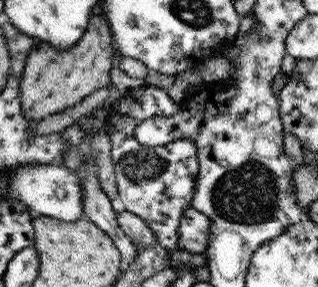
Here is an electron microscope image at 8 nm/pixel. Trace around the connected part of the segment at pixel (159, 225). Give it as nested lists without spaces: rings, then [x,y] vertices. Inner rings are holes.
[[[140,86],[130,91],[127,100],[120,101],[116,111],[110,109],[108,115],[107,133],[111,145],[111,158],[113,161],[113,170],[115,173],[115,184],[117,192],[125,205],[125,210],[135,213],[141,217],[150,229],[156,234],[157,240],[164,249],[179,249],[178,243],[178,226],[184,210],[191,207],[197,173],[199,172],[199,163],[197,160],[196,144],[191,142],[177,142],[157,146],[142,145],[134,136],[134,130],[145,120],[156,118],[157,116],[172,117],[180,111],[181,105],[175,102],[166,89],[156,86]]]

